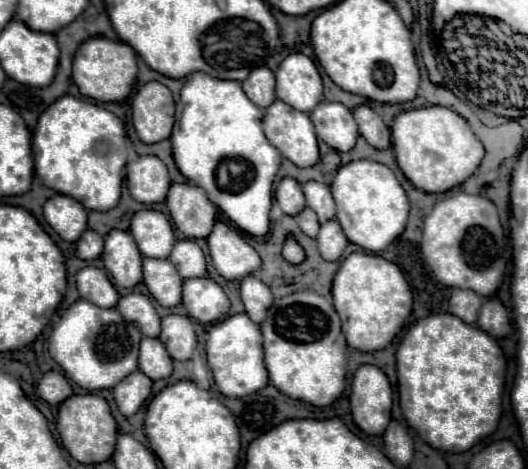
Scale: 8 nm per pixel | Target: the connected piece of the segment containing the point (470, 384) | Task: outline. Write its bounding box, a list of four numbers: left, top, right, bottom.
[396,314,506,452]

